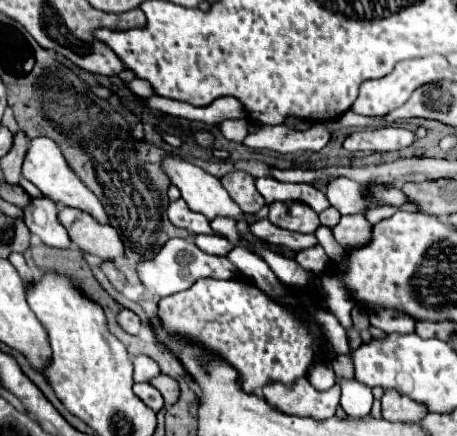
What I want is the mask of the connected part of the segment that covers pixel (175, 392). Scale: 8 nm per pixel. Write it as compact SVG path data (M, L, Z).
M161 374L161 376L153 378L151 384L163 394L165 406L173 406L173 404L175 404L175 398L179 398L179 384L177 384L177 380L173 380L171 376Z

